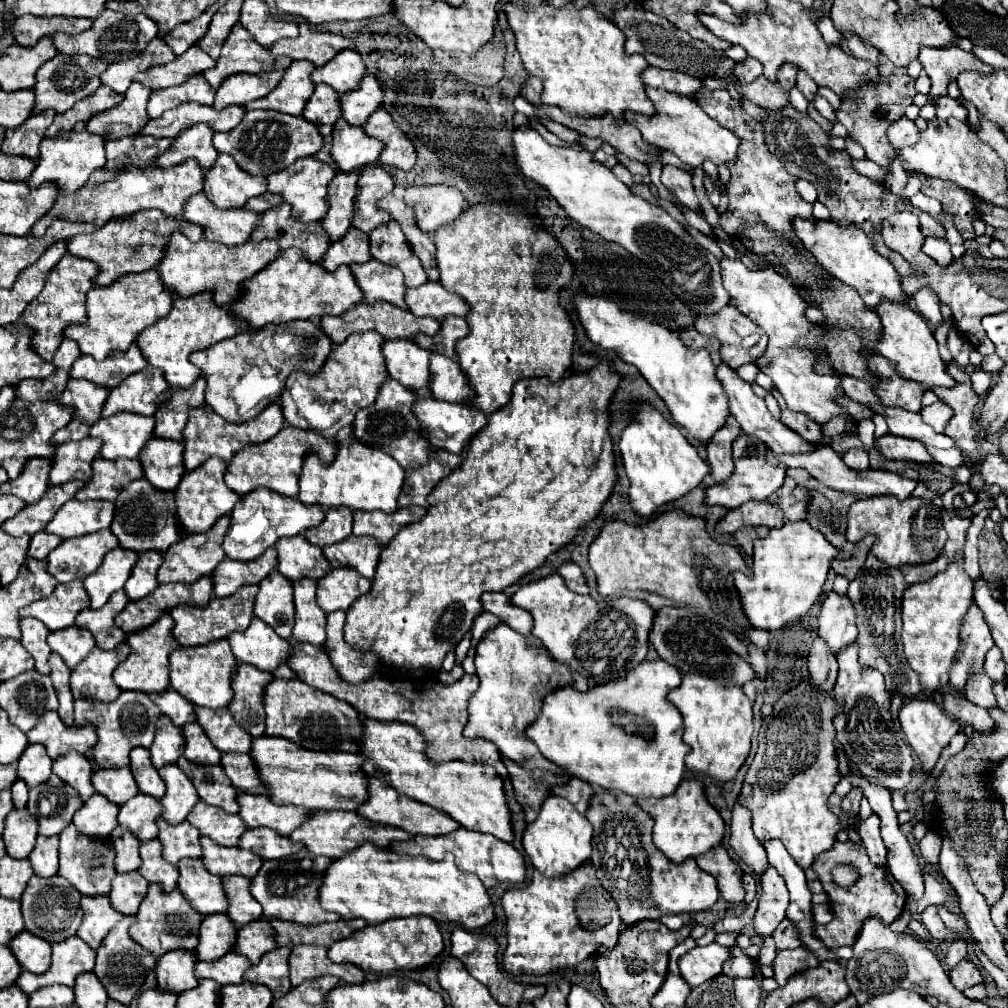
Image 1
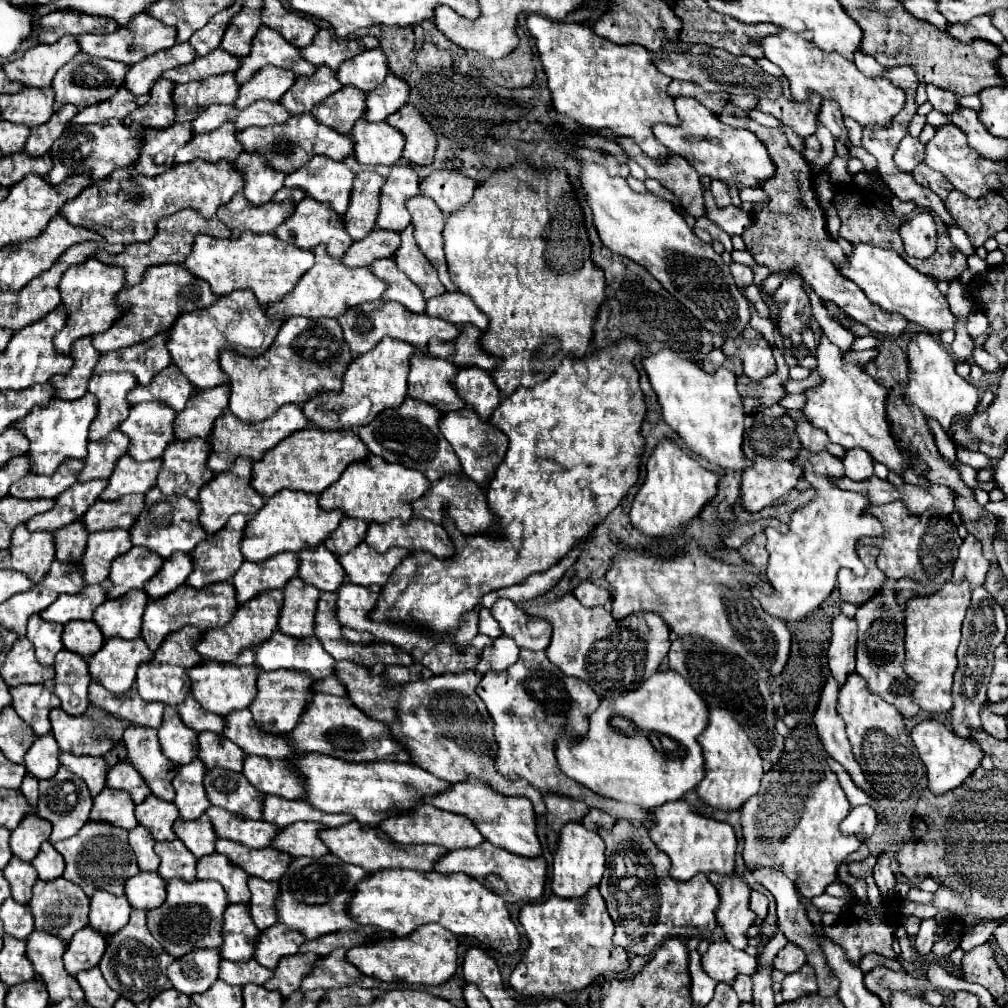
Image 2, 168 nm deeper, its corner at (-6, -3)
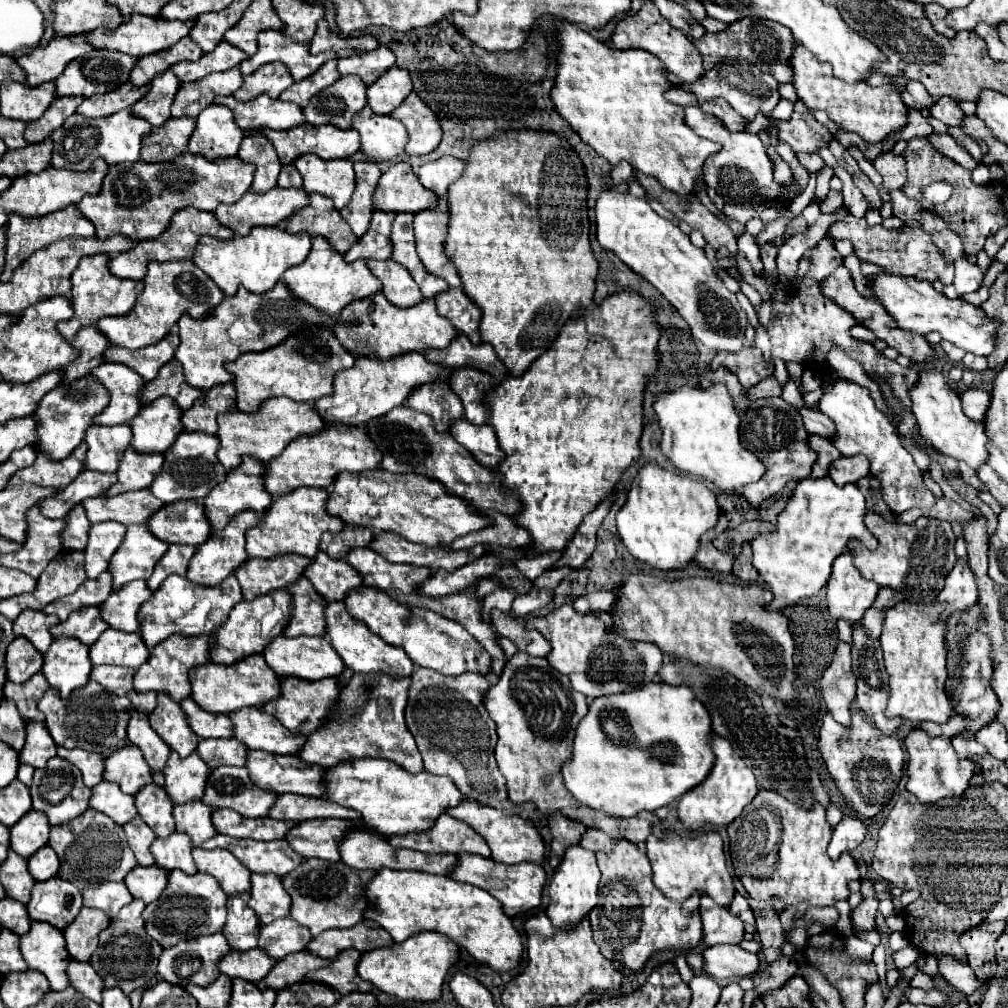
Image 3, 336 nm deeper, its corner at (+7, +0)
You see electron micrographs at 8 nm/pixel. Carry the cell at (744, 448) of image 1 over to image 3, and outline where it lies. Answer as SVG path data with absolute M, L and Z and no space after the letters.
M782 397L760 399L750 405L750 409L742 415L740 423L740 441L746 449L750 449L766 467L766 473L756 483L750 483L742 489L742 497L752 505L758 507L762 501L770 499L772 495L780 493L790 481L800 481L808 477L812 471L812 463L816 453L806 445L806 429L802 425L800 415L792 411L792 407Z

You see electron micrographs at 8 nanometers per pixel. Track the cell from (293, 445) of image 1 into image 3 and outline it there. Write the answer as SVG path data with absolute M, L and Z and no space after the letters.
M326 425L326 429L314 435L300 435L292 439L286 449L266 463L264 487L272 497L280 497L290 489L298 487L322 487L328 489L334 483L334 477L342 471L360 473L366 469L380 467L380 451L374 441L366 435L362 427L350 425Z

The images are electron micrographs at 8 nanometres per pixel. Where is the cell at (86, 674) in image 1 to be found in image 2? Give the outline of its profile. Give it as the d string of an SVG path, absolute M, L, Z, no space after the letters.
M141 636L135 640L111 638L89 658L89 672L93 680L101 682L107 690L123 694L133 686L137 668L149 660L153 660L153 652L143 644Z

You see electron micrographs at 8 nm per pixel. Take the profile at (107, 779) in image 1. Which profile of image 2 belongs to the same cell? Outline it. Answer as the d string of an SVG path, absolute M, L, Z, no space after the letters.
M117 762L107 772L107 786L115 790L127 790L133 796L135 804L141 804L151 794L143 776L133 768L131 762Z

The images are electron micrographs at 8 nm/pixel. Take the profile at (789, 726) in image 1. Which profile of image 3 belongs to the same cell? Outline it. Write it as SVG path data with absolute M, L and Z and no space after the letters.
M758 791L758 795L744 807L742 815L736 817L728 825L728 837L730 837L730 857L736 875L740 877L742 885L754 899L770 901L770 897L780 895L786 899L786 905L796 905L804 899L808 899L810 905L826 907L834 905L836 899L848 899L848 883L854 879L860 879L854 859L850 853L842 853L840 859L832 861L826 853L826 847L832 837L832 825L826 821L824 807L816 801L810 809L800 807L798 803L788 801L776 791Z

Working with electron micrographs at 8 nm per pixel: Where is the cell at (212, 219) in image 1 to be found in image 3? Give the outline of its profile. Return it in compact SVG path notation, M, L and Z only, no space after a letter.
M274 187L272 191L262 193L262 195L246 191L242 195L242 199L232 203L232 205L220 203L214 211L214 217L222 225L230 225L234 235L246 235L246 233L250 233L252 227L258 227L258 225L262 225L262 227L280 225L286 217L290 217L290 213L294 213L294 209L300 209L300 205L306 205L306 203L308 203L308 199L306 199L306 193L302 189L278 189L278 187Z

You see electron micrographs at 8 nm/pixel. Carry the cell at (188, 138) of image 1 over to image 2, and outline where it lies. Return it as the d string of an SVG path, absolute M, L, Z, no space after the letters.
M225 122L223 126L211 132L193 136L193 140L177 152L175 162L191 162L195 158L207 162L219 162L219 160L235 162L237 156L243 152L243 146L239 144L235 134L237 134L235 124Z

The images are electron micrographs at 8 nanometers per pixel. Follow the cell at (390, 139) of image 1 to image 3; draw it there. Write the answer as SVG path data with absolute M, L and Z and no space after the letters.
M410 93L390 115L408 129L408 145L404 147L408 155L426 155L438 147L442 137L440 123L416 93Z

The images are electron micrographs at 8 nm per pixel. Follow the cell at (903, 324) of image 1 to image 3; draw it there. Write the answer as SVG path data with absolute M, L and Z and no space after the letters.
M922 369L916 385L910 387L912 413L918 421L920 435L928 439L936 449L954 459L962 459L974 469L986 461L986 433L980 423L972 421L962 413L962 403L958 391L948 383L948 379L938 369Z

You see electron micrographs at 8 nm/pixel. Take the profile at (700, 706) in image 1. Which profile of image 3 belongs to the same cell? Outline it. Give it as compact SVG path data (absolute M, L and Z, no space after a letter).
M716 733L710 735L708 743L710 743L710 749L714 751L714 757L716 757L714 767L708 773L708 777L700 785L696 785L694 789L686 791L678 803L678 817L686 829L698 829L706 823L728 825L730 821L734 821L742 813L742 809L758 793L758 785L756 785L752 769L748 769L746 763L742 761L742 757L736 755L736 751L732 749L732 743Z

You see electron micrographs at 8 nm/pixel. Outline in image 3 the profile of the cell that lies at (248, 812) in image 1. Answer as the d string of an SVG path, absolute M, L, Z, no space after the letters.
M278 795L276 803L270 809L272 819L282 821L306 821L316 817L334 817L334 819L348 819L358 821L358 813L354 809L346 809L332 801L318 801L318 797L306 797L306 795Z

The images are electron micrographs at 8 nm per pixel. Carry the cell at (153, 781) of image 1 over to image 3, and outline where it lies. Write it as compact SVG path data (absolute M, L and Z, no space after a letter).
M132 713L126 737L128 737L130 745L134 745L142 751L146 763L152 769L154 783L164 787L164 765L170 757L170 747L158 737L158 733L154 733L154 729L150 729L148 715Z

